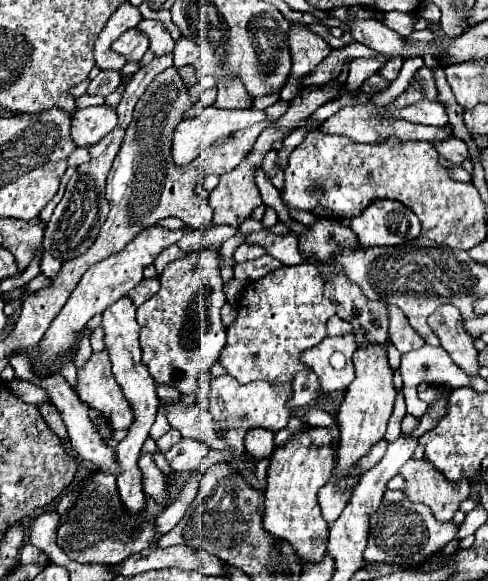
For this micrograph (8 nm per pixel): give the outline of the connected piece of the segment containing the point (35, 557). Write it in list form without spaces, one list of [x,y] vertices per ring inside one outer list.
[[[24,544],[18,558],[22,564],[46,564],[48,562],[48,556],[42,554],[42,550],[38,550],[32,544]]]

